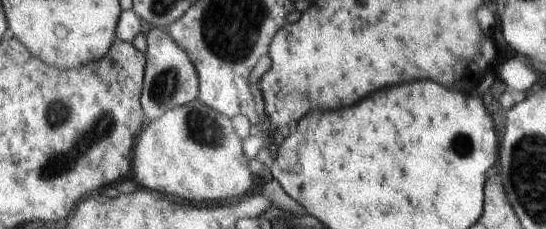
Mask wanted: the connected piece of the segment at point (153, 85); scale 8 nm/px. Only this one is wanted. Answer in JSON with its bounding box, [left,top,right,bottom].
[142,28,202,119]

